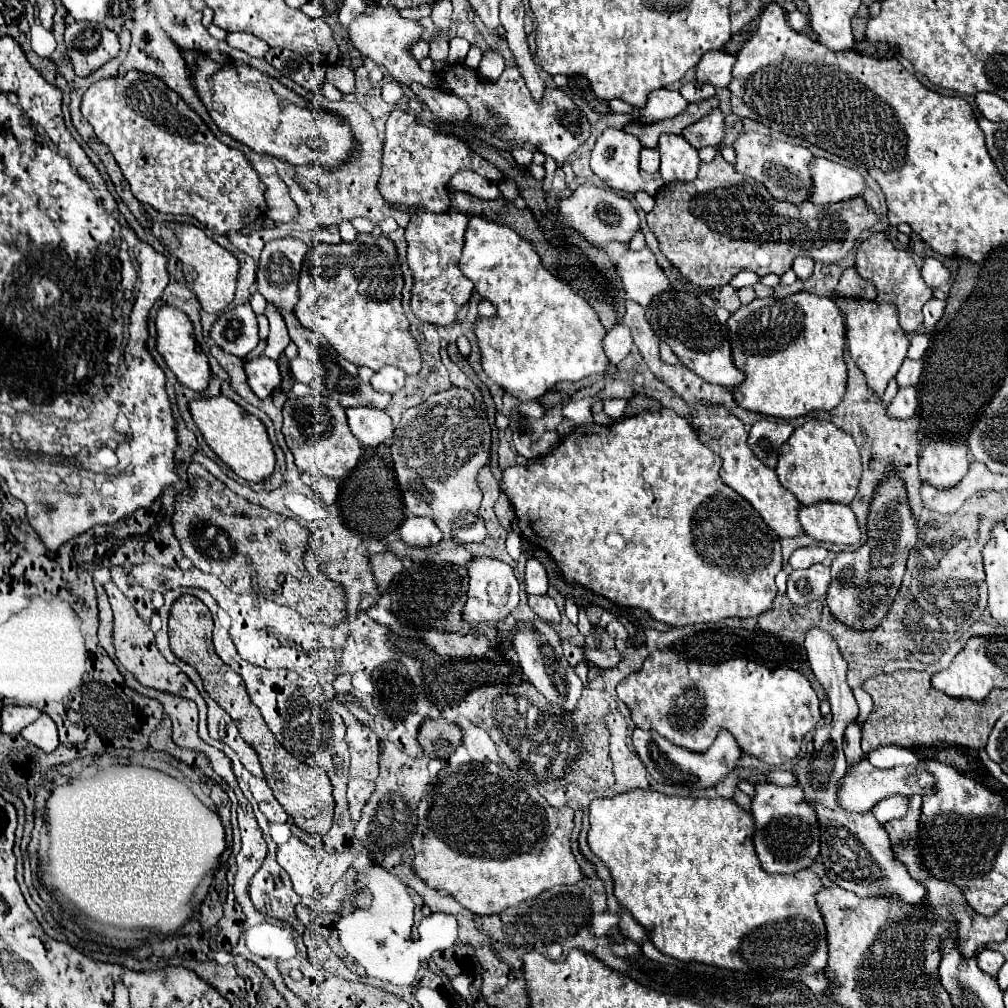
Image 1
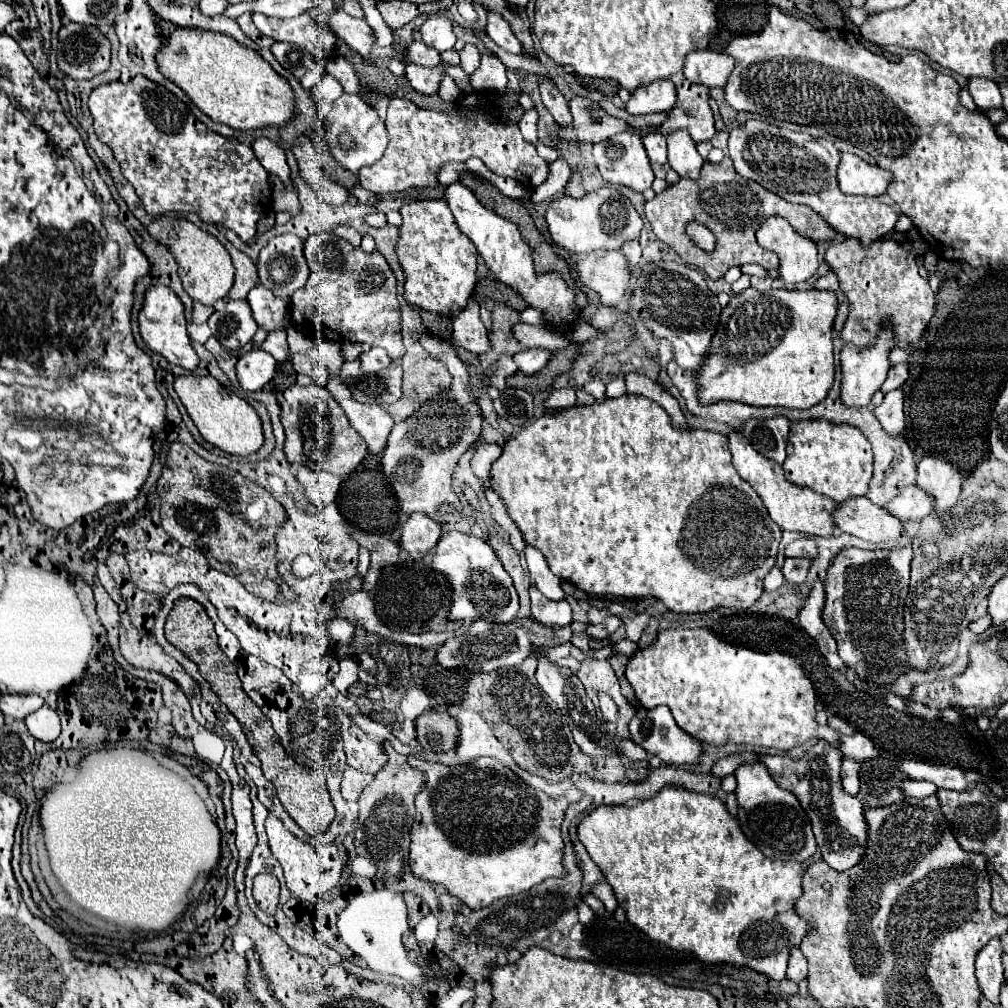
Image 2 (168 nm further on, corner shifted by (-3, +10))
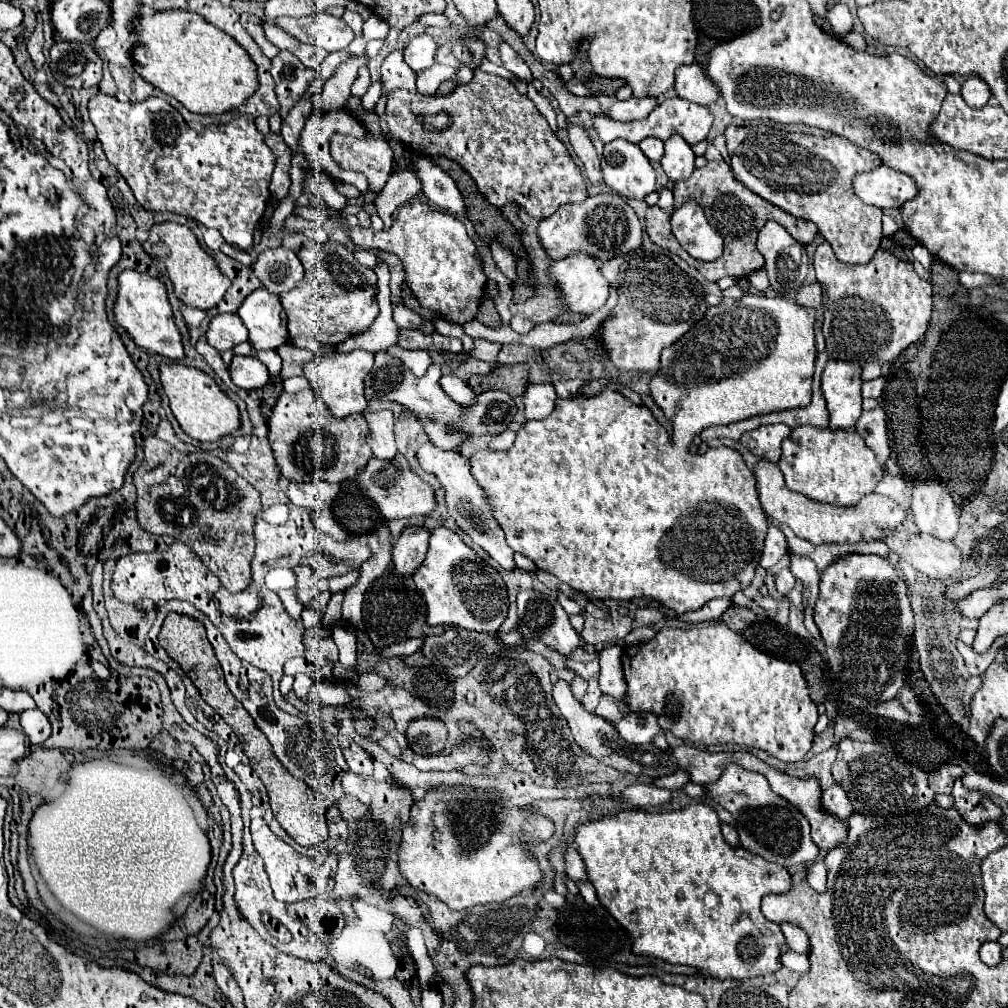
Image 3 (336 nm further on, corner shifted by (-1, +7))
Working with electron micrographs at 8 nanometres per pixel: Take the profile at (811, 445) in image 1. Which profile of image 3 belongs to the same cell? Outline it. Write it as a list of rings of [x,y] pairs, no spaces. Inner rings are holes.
[[[811,426],[793,428],[791,436],[787,440],[783,440],[783,444],[781,444],[781,458],[777,464],[785,476],[789,490],[807,494],[811,500],[827,502],[827,504],[835,504],[835,506],[857,504],[863,496],[867,496],[875,490],[877,482],[883,476],[883,468],[877,462],[875,454],[865,446],[865,440],[855,430],[829,430],[829,428],[819,430],[819,428],[811,428]]]

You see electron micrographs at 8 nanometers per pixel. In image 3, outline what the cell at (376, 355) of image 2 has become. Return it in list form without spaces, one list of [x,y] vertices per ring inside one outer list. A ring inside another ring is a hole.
[[[321,350],[309,360],[303,368],[313,392],[327,404],[329,412],[335,418],[345,418],[355,412],[363,412],[367,408],[365,399],[365,386],[363,378],[371,372],[373,368],[373,354],[365,350],[351,350],[351,352],[339,352],[335,350]]]

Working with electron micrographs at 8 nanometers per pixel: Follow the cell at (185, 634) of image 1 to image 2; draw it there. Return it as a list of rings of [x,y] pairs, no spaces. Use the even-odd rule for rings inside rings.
[[[189,597],[177,599],[169,617],[167,617],[167,623],[165,623],[165,637],[183,655],[187,655],[191,661],[197,663],[201,675],[207,679],[207,683],[217,693],[221,703],[225,703],[227,709],[239,719],[239,723],[247,735],[247,741],[253,747],[253,753],[261,759],[263,775],[277,787],[277,797],[281,799],[283,807],[293,817],[293,821],[309,835],[323,833],[335,817],[333,801],[327,791],[325,773],[321,773],[317,769],[309,769],[305,765],[299,765],[297,761],[287,757],[285,749],[279,743],[277,733],[271,727],[271,721],[261,713],[261,709],[241,689],[241,679],[237,677],[237,667],[221,651],[221,647],[217,643],[215,629],[213,629],[213,621],[205,613],[205,607]]]

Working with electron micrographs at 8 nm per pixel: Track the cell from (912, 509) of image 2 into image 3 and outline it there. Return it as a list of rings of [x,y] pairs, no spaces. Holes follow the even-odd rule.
[[[761,460],[757,462],[753,472],[757,480],[759,500],[761,500],[765,514],[779,524],[787,524],[797,536],[813,544],[855,544],[855,542],[881,540],[885,530],[893,530],[905,520],[905,510],[897,502],[879,494],[869,494],[857,506],[851,506],[851,508],[831,506],[831,504],[815,502],[799,492],[789,490],[785,486],[779,466],[773,462]]]

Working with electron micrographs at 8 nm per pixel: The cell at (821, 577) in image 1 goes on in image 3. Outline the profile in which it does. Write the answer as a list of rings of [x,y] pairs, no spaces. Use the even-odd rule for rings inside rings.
[[[783,568],[775,574],[775,588],[777,588],[779,594],[787,596],[793,590],[793,586],[795,586],[795,576],[791,574],[789,568]]]

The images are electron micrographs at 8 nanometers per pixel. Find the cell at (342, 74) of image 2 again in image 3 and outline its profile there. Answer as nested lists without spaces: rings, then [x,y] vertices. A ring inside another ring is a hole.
[[[353,58],[345,64],[341,64],[337,68],[337,72],[325,82],[323,92],[315,98],[313,108],[315,110],[335,110],[335,108],[343,108],[347,98],[351,96],[351,84],[357,78],[357,70],[361,66],[365,66],[367,60],[365,58]]]

